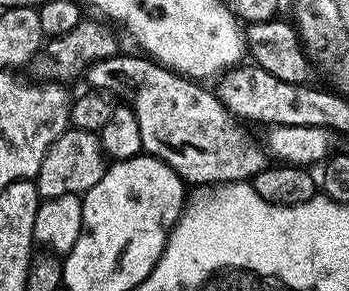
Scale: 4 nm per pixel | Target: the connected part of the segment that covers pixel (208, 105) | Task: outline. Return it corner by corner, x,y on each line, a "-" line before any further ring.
119,52
107,60
99,60
87,71
90,87
106,95
122,94
133,107
139,120
141,149
151,158
167,163
186,183
220,184
222,182
243,182
252,180
267,165
267,150
253,139
253,134
244,121
238,120
217,98
212,89
204,90
200,81
185,77
169,70
148,56

